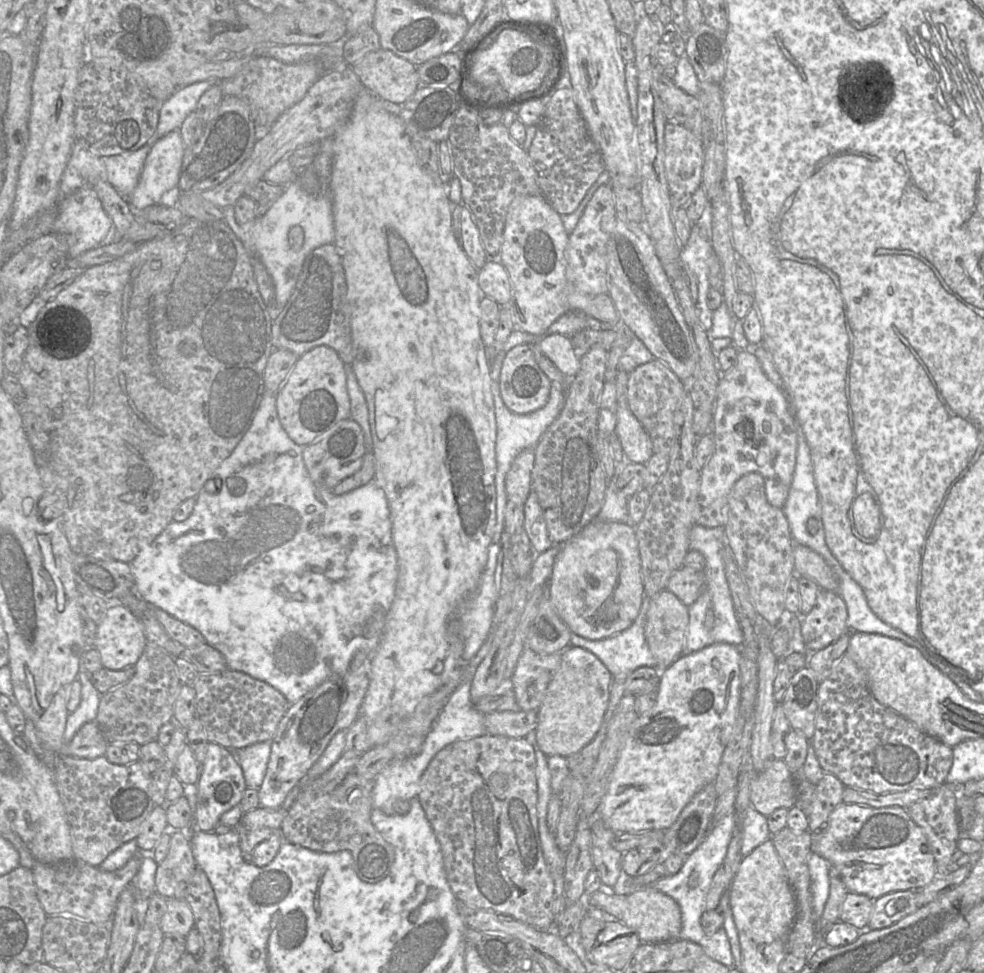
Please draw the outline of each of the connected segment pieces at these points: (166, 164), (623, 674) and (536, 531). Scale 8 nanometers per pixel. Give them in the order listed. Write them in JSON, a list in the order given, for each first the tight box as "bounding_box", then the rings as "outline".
[{"bounding_box":[126,131,185,211],"outline":[[[172,131],[150,149],[139,182],[126,202],[133,211],[160,204],[162,196],[177,188],[185,146],[179,131]]]},{"bounding_box":[570,593,657,678],"outline":[[[645,593],[640,611],[630,627],[610,637],[600,640],[589,640],[575,633],[570,634],[570,645],[586,649],[593,653],[609,670],[613,678],[626,678],[630,673],[642,666],[656,667],[657,663],[650,652],[645,638],[646,614],[650,606],[650,598]]]},{"bounding_box":[523,491,554,553],"outline":[[[534,491],[530,492],[524,504],[523,528],[536,553],[543,553],[554,545],[548,536],[543,511]]]}]

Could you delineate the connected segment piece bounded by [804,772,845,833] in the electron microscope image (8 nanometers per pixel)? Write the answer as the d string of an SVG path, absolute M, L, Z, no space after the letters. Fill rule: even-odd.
M824 773L816 785L808 811L804 811L808 817L809 832L821 832L826 828L829 815L843 802L844 788L845 785L835 775Z

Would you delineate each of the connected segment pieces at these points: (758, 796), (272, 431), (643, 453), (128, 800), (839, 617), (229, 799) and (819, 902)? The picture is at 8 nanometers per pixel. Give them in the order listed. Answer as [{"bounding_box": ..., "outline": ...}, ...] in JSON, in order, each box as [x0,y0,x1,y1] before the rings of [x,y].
[{"bounding_box":[750,759,796,817],"outline":[[[772,759],[760,773],[755,773],[750,783],[752,806],[768,817],[776,809],[791,808],[796,803],[794,774],[784,760]]]},{"bounding_box":[129,391,398,704],"outline":[[[264,391],[248,430],[236,445],[230,456],[225,459],[222,464],[216,469],[216,471],[202,484],[199,493],[196,496],[196,505],[191,515],[182,522],[172,521],[149,545],[144,547],[139,552],[139,554],[129,563],[135,581],[134,590],[143,600],[164,610],[174,618],[197,629],[203,635],[205,641],[216,648],[223,655],[229,669],[243,672],[255,679],[268,683],[276,690],[278,690],[290,704],[297,702],[304,695],[316,688],[331,676],[342,674],[346,670],[348,670],[350,662],[356,652],[365,651],[371,654],[371,656],[376,652],[377,647],[380,643],[380,639],[382,638],[389,610],[394,599],[398,578],[396,550],[392,539],[392,521],[390,517],[388,501],[386,499],[384,491],[373,481],[371,481],[345,494],[335,495],[331,492],[332,489],[322,488],[316,485],[311,480],[303,462],[302,450],[302,446],[294,443],[289,438],[279,421],[276,409],[276,394]]]},{"bounding_box":[616,370,653,464],"outline":[[[618,370],[616,375],[616,426],[624,457],[629,462],[646,464],[653,454],[651,439],[627,403],[628,373]]]},{"bounding_box":[54,754,156,867],"outline":[[[58,754],[54,778],[68,818],[74,858],[94,867],[99,867],[107,856],[120,846],[136,839],[144,821],[156,806],[151,796],[152,774],[139,760],[117,765],[109,762],[105,756],[84,759]]]},{"bounding_box":[801,588,851,652],"outline":[[[820,588],[814,607],[801,622],[801,635],[806,648],[811,652],[821,650],[851,631],[847,616],[842,597]]]},{"bounding_box":[194,742,247,832],"outline":[[[209,742],[206,750],[205,759],[200,763],[200,777],[196,784],[197,800],[194,811],[194,821],[200,831],[212,832],[219,823],[220,816],[239,805],[243,793],[247,788],[242,769],[237,762],[234,752]]]},{"bounding_box":[808,852,830,922],"outline":[[[811,852],[808,868],[811,880],[814,921],[819,922],[830,893],[830,863],[820,855]]]}]

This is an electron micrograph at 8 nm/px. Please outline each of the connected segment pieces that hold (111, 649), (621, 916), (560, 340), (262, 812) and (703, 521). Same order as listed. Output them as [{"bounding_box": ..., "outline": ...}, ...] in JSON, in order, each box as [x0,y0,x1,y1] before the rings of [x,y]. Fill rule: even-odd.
[{"bounding_box":[94,605,146,670],"outline":[[[124,605],[109,606],[97,624],[94,641],[102,666],[110,670],[135,666],[146,644],[139,618]]]},{"bounding_box":[588,885,682,943],"outline":[[[602,885],[598,891],[588,895],[588,902],[615,915],[620,922],[632,928],[643,943],[678,939],[682,928],[681,910],[677,902],[653,886],[639,888],[630,894],[617,895],[612,887]]]},{"bounding_box":[538,334,580,378],"outline":[[[550,334],[538,343],[539,349],[567,378],[573,378],[580,369],[580,357],[575,354],[570,337]]]},{"bounding_box":[236,806,286,855],"outline":[[[261,806],[245,812],[236,825],[242,855],[252,853],[260,842],[279,832],[286,814],[285,808],[268,809]]]},{"bounding_box":[696,349,796,528],"outline":[[[746,349],[738,350],[734,366],[720,374],[711,432],[714,435],[715,450],[701,469],[699,516],[696,524],[707,528],[724,527],[728,521],[728,495],[735,482],[749,472],[757,472],[763,477],[769,504],[776,508],[783,508],[789,494],[796,463],[795,422],[782,390],[769,381],[756,356]]]}]

